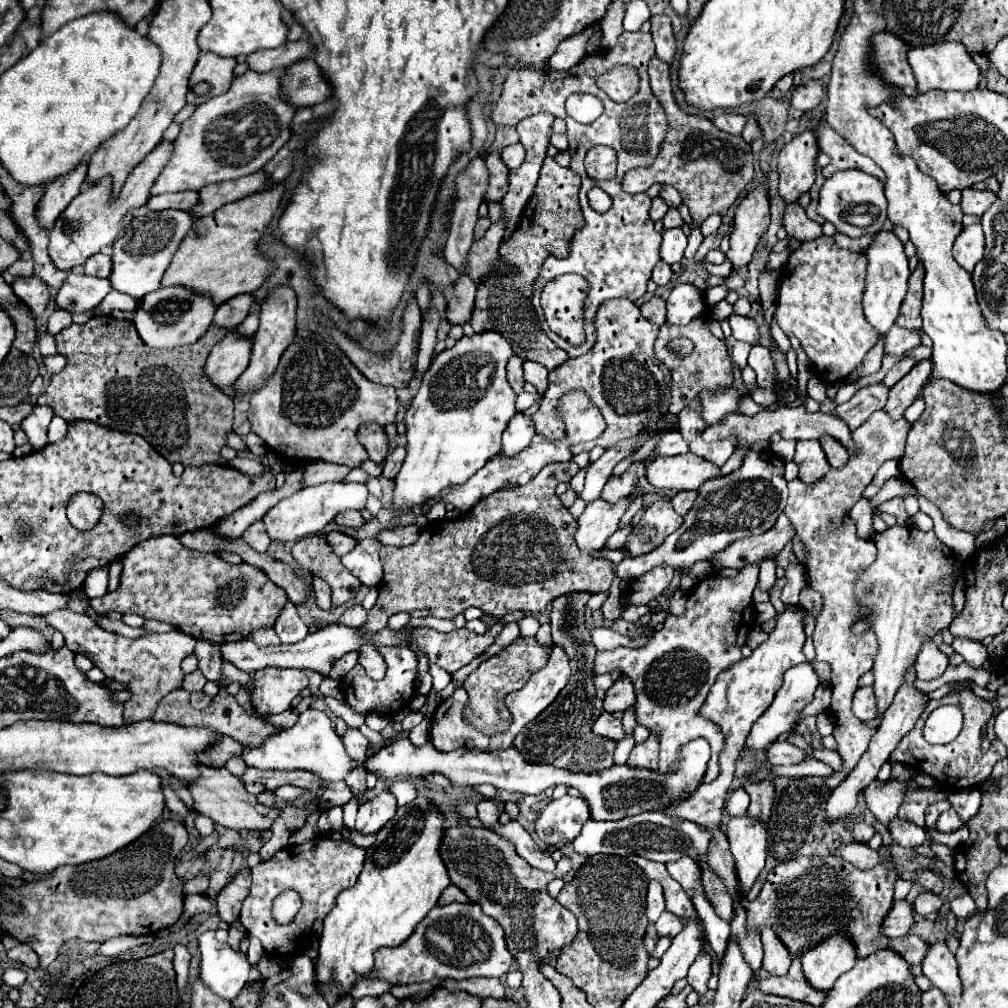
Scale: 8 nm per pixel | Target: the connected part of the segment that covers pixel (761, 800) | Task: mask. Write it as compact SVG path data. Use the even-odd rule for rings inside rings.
M763 780L757 784L745 784L743 786L747 790L747 794L751 796L751 804L747 814L755 816L755 818L769 818L773 802L775 802L775 786L771 780Z

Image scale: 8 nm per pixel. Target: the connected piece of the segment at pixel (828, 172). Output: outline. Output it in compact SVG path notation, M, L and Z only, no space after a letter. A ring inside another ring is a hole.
M823 122L823 126L815 126L813 132L815 132L815 138L817 138L821 152L831 156L831 164L823 168L825 178L833 176L839 170L851 170L853 168L853 170L861 170L861 172L867 172L871 176L877 176L885 184L883 170L871 158L857 154L857 150L843 136L839 136L833 128L829 128L827 122Z

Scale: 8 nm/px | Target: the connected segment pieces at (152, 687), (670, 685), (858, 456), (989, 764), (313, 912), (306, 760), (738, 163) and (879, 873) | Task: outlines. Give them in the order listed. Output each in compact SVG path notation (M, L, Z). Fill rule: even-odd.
M67 608L53 610L49 614L41 614L43 620L59 630L65 636L65 644L75 654L85 654L89 660L107 676L115 678L117 682L123 682L129 686L133 700L125 702L125 724L149 720L157 708L157 702L171 690L177 690L181 686L183 674L181 674L181 660L193 652L197 640L189 634L183 634L179 630L171 630L167 634L147 634L141 638L125 638L121 634L113 634L97 626L93 618L87 614L77 614Z
M753 562L751 566L743 566L735 578L709 576L703 582L695 584L695 588L691 588L687 592L689 594L687 612L683 616L669 616L665 620L663 628L649 636L645 646L641 646L641 648L619 646L615 650L597 652L597 656L595 656L595 676L621 670L625 676L629 676L633 680L635 694L637 694L637 706L641 706L641 716L637 716L637 722L645 724L651 732L661 734L659 770L663 770L663 772L675 768L677 752L679 752L681 744L685 744L693 738L705 738L711 744L711 760L709 760L703 782L713 782L719 776L719 754L723 750L725 738L723 738L719 726L715 726L715 722L711 722L711 720L705 720L699 714L699 710L709 694L709 688L715 684L717 676L743 658L741 646L737 642L737 634L739 634L739 628L743 626L743 644L745 644L745 638L747 638L749 630L753 628L753 600L751 600L751 596L757 586L757 576L759 576L759 562Z
M879 410L869 416L865 424L861 424L853 432L853 446L857 452L849 452L849 460L839 470L829 470L829 474L823 478L823 482L817 484L805 484L799 478L789 482L789 500L785 506L785 516L793 522L797 536L801 538L805 546L805 568L809 576L809 586L817 592L821 592L825 604L823 610L815 622L813 642L819 662L827 662L833 668L833 702L831 702L831 716L835 718L835 730L833 736L839 744L839 754L845 762L843 772L833 772L825 784L827 788L837 788L847 774L855 768L859 758L869 746L871 736L875 734L875 728L867 728L859 718L851 714L851 700L857 690L857 680L873 668L873 658L877 654L877 640L871 630L867 630L863 636L851 634L851 620L857 616L855 598L853 598L853 582L855 576L875 562L875 542L871 538L859 538L855 524L849 516L853 504L861 500L867 484L873 480L879 466L887 460L899 460L903 458L907 434L911 430L911 424L901 418L893 420L885 410Z
M959 690L955 694L949 694L941 700L931 700L923 712L923 716L917 720L915 728L899 742L899 746L893 750L891 754L891 762L903 762L907 766L913 766L929 776L935 778L937 784L941 784L943 788L955 788L955 790L961 790L961 788L971 788L971 786L979 786L983 780L989 778L993 766L1007 756L1007 750L1003 746L1003 742L995 740L987 752L981 750L981 744L983 744L983 732L987 728L987 722L989 718L993 716L993 704L983 700L983 698L977 698L971 690ZM943 704L959 704L961 706L961 712L965 716L965 722L963 722L963 730L961 734L949 742L947 746L935 746L935 744L929 744L925 738L923 738L923 726L925 726L925 720L929 716L929 712L933 712L935 708L943 706Z
M321 834L321 838L313 838L305 844L287 846L279 850L271 860L259 862L251 870L253 888L241 908L241 922L245 930L249 932L249 936L259 938L263 948L273 956L291 956L299 952L303 936L311 930L313 922L323 920L335 906L337 894L351 888L357 882L359 872L363 870L363 860L365 860L363 848L347 842L345 838L333 840L327 834ZM287 888L293 888L301 894L303 906L293 924L279 926L271 916L271 904L273 898Z
M313 708L299 714L299 722L293 728L287 728L287 730L281 730L281 732L273 734L271 738L267 738L255 750L243 748L243 760L245 760L247 766L257 766L257 768L263 768L263 770L269 770L269 768L311 770L327 782L343 780L345 774L353 768L353 764L351 764L351 760L349 760L349 756L343 748L341 738L337 736L335 728L331 728L331 720L327 718L327 714L319 712L319 710L313 710Z
M653 58L649 62L649 78L653 94L667 114L669 130L655 162L647 168L635 168L632 174L624 176L621 182L623 191L636 194L647 192L647 188L655 182L671 184L675 190L679 190L683 204L689 206L695 224L701 224L713 212L725 216L733 202L747 190L747 184L753 178L751 146L741 136L731 136L727 132L717 130L707 118L699 118L681 110L673 94L669 64L661 62L659 58Z
M887 846L879 848L879 856L883 862L871 870L859 870L833 856L801 856L777 864L767 874L761 894L747 904L749 928L773 928L791 954L807 950L829 936L829 932L845 930L853 938L859 958L865 958L879 948L891 948L907 958L907 962L921 964L923 954L927 954L927 942L923 942L919 936L885 938L879 932L883 918L893 906L893 890L899 878Z

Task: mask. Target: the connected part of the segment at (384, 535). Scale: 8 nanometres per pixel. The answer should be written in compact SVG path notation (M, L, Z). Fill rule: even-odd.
M395 526L381 530L377 534L377 540L381 544L395 544L395 546L407 546L413 544L419 538L419 528L417 526Z

